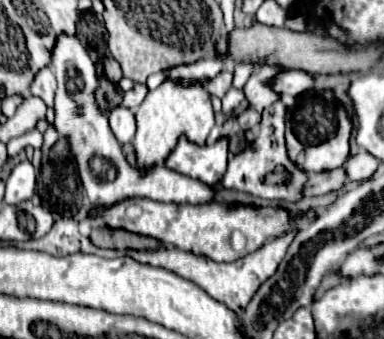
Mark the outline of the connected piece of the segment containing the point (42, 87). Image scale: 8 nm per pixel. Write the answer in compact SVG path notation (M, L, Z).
M45 67L43 71L39 71L39 75L35 77L35 83L31 85L29 93L35 97L41 97L45 101L47 107L53 107L53 97L55 97L55 89L57 89L57 81L55 75L49 67Z

